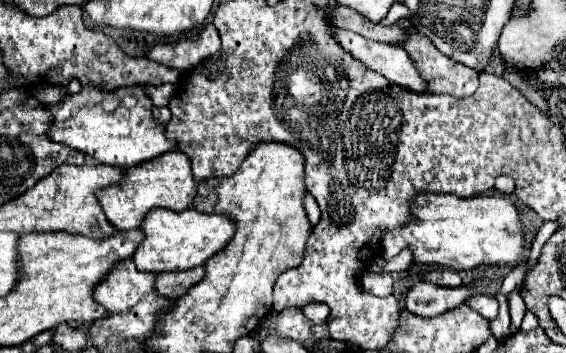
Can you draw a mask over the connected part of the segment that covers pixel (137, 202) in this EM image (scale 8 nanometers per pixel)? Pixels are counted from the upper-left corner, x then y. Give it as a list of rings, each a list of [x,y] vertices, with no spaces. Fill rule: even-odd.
[[[167,152],[149,162],[141,162],[137,166],[123,168],[123,180],[119,184],[111,184],[95,192],[107,220],[117,230],[133,230],[139,228],[143,216],[151,208],[171,208],[173,212],[187,210],[195,196],[195,180],[191,174],[191,160],[183,152]]]

